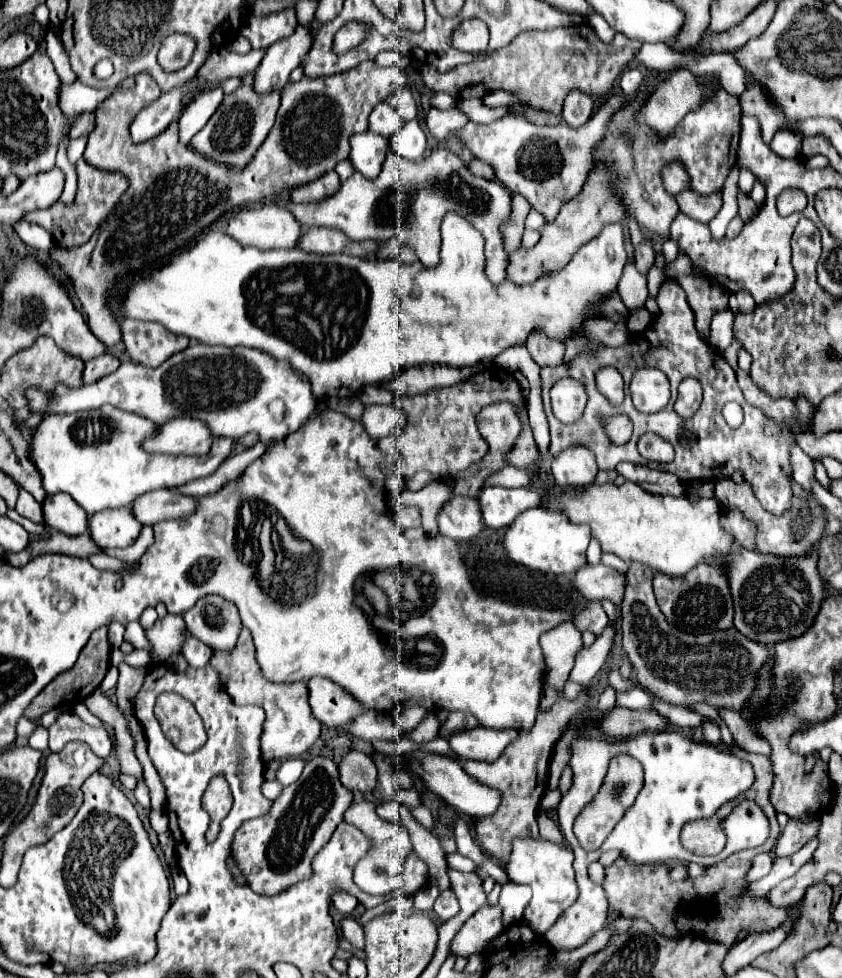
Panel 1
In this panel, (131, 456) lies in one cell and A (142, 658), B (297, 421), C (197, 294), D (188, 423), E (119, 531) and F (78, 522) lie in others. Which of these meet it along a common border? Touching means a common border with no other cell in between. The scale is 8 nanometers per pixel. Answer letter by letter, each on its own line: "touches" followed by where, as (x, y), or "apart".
A: apart
B: touches (103, 405)
C: apart
D: touches (172, 454)
E: touches (108, 509)
F: touches (72, 499)

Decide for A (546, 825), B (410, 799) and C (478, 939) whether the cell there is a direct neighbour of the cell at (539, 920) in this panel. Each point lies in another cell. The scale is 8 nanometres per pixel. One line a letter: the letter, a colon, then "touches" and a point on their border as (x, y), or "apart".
A: touches (551, 841)
B: apart
C: apart

